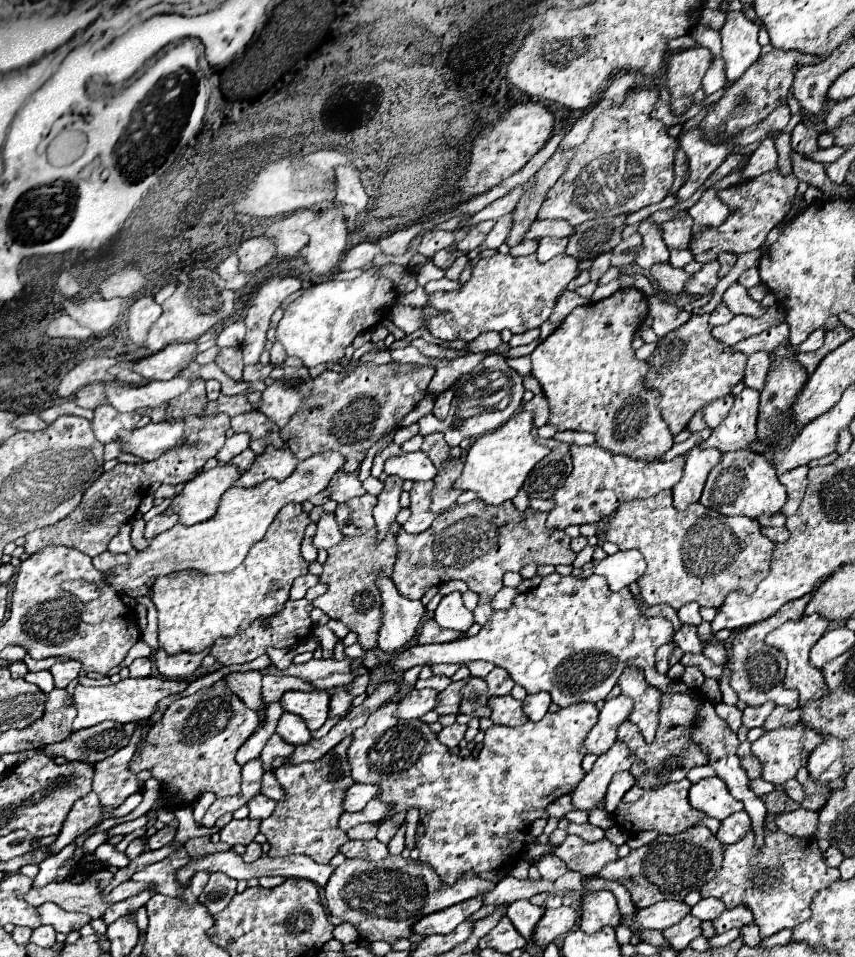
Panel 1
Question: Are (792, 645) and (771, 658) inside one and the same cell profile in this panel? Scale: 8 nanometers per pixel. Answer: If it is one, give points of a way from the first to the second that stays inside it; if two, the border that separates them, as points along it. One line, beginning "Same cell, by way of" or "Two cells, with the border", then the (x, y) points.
Two cells, with the border (783, 684), (787, 670), (786, 657), (783, 655), (783, 651), (771, 647), (765, 639), (772, 630), (779, 628), (782, 624), (801, 619)

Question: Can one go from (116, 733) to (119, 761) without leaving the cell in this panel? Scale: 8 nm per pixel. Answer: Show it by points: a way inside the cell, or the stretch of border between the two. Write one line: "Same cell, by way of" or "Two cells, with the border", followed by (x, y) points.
Two cells, with the border (94, 765), (113, 756), (120, 748), (125, 748), (130, 743), (130, 738), (136, 731), (139, 723)

